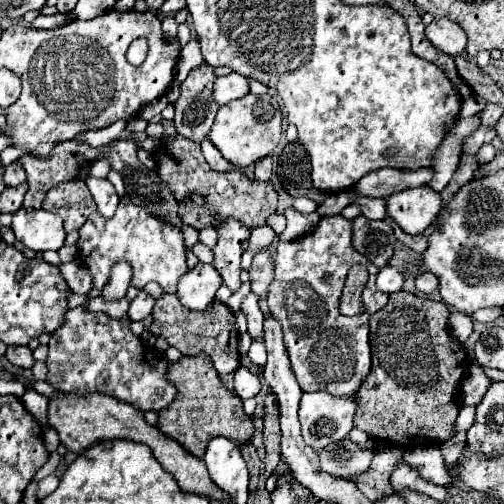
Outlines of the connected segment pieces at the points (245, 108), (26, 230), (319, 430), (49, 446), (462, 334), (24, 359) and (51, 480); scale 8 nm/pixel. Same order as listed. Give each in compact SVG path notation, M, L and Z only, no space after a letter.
M247 94L245 98L233 100L219 108L209 140L217 146L217 150L229 162L237 166L247 166L247 164L257 162L259 158L269 156L275 150L275 146L279 144L279 136L281 136L281 120L283 116L281 116L279 104L273 104L273 96Z
M19 208L11 224L19 242L33 252L59 250L65 242L63 222L57 214L37 208Z
M305 392L299 404L303 440L313 450L321 450L333 440L345 438L353 428L353 396L339 398L325 392Z
M47 427L43 434L46 449L51 453L57 451L60 440L57 431L53 427Z
M451 312L449 324L451 324L453 338L457 338L459 342L465 342L469 338L469 334L473 332L473 320L471 320L471 316L465 316L461 312Z
M9 346L7 348L7 360L15 366L21 366L21 368L31 368L35 358L33 358L33 352L27 348L27 346Z
M51 474L39 482L37 496L49 496L57 486L59 486L59 478L57 478L57 474Z

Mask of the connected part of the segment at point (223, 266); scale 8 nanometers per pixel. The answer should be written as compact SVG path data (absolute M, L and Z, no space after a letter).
M227 220L217 224L217 246L215 246L215 260L213 266L217 268L217 272L223 278L223 284L227 284L227 288L237 290L241 280L239 280L239 272L241 272L241 254L243 254L243 244L249 238L249 230L237 222L237 220Z

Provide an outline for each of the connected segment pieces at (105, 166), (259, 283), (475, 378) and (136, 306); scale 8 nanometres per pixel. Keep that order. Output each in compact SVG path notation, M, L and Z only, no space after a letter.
M97 160L97 162L93 162L93 164L91 164L91 168L89 168L89 174L87 174L87 176L95 176L95 178L105 180L109 172L111 172L109 162L107 162L107 160Z
M261 250L253 256L249 274L251 274L251 290L257 296L267 294L267 286L273 280L273 260L267 250Z
M471 366L469 376L463 380L461 384L461 402L463 406L477 406L483 398L483 394L487 392L487 384L491 380L483 374L483 370L479 366Z
M141 290L141 292L137 294L137 298L129 304L129 318L131 318L131 320L145 320L145 318L151 314L153 304L155 304L155 300Z

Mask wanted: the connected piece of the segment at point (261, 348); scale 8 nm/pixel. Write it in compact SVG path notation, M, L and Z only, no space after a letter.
M255 342L255 344L251 344L251 348L249 348L249 358L263 370L263 368L265 368L265 358L267 358L265 344L263 344L263 342Z

